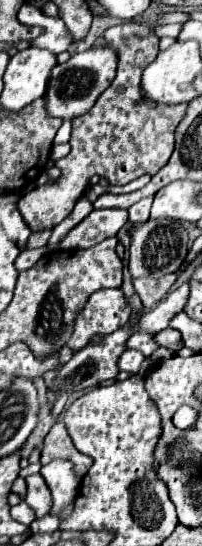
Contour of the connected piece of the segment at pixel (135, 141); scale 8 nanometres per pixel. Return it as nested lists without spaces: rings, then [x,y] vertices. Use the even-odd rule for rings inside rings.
[[[135,22],[107,28],[103,38],[107,46],[117,52],[117,76],[111,86],[97,98],[95,106],[87,114],[73,120],[73,132],[69,140],[71,152],[55,162],[61,170],[61,176],[45,186],[37,186],[35,190],[23,194],[17,202],[19,212],[23,220],[31,226],[31,230],[53,228],[63,218],[67,218],[75,202],[85,194],[91,176],[105,176],[113,186],[129,184],[143,174],[155,174],[161,166],[165,166],[173,152],[173,132],[185,116],[185,104],[153,104],[141,94],[139,88],[145,66],[153,62],[159,52],[159,38],[151,32],[147,24]]]

